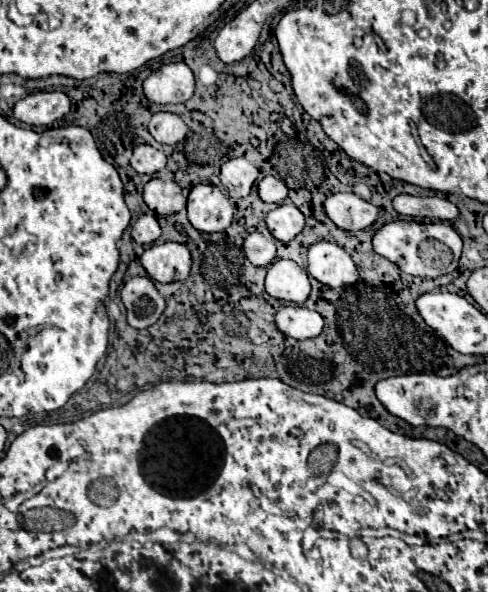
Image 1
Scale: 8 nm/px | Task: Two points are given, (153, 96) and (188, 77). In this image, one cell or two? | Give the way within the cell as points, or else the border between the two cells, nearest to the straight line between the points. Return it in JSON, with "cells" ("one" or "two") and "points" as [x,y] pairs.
{"cells":"one","points":[[170,78]]}

